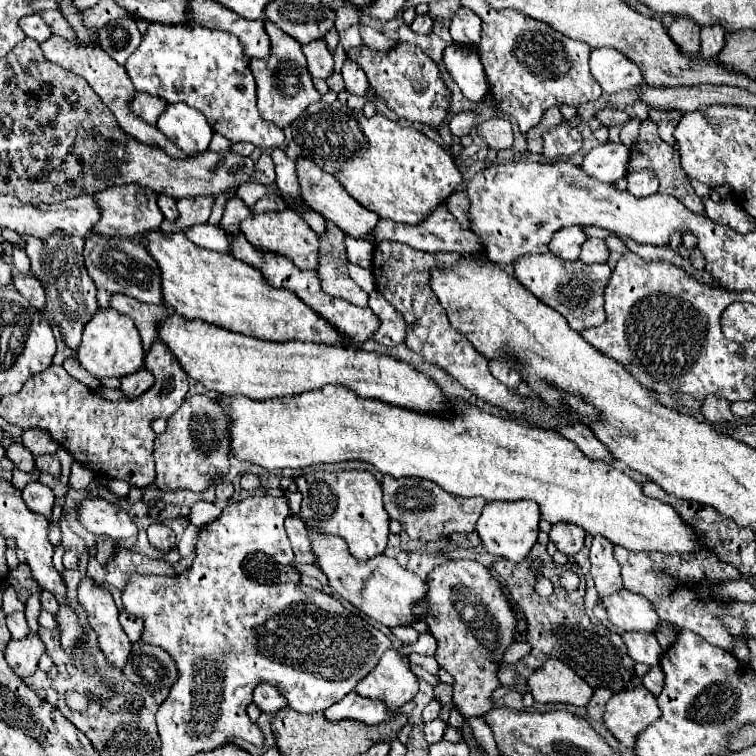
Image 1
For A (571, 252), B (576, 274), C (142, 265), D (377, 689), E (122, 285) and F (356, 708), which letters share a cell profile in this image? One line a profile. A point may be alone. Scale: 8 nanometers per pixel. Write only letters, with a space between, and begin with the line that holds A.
A
B
C E
D
F

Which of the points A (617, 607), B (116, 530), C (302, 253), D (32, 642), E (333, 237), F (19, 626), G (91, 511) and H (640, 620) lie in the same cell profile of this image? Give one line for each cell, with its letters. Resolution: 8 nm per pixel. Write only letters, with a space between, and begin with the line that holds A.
A H
B G
C
D
E
F

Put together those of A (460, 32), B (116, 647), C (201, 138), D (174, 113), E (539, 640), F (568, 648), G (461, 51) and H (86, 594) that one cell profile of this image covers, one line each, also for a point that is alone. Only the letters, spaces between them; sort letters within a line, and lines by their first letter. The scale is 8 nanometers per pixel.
A
B H
C D
E F
G

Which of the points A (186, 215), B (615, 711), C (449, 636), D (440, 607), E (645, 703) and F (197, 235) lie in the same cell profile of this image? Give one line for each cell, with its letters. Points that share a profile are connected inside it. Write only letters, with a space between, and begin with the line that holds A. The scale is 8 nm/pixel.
A
B E
C D
F

